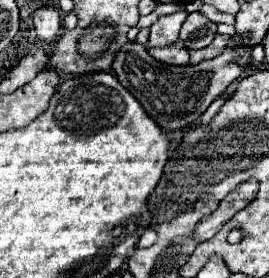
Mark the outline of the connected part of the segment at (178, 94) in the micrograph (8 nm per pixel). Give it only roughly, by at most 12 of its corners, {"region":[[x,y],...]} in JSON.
{"region":[[242,34],[212,60],[168,66],[126,42],[112,70],[164,128],[198,122],[244,70]]}

